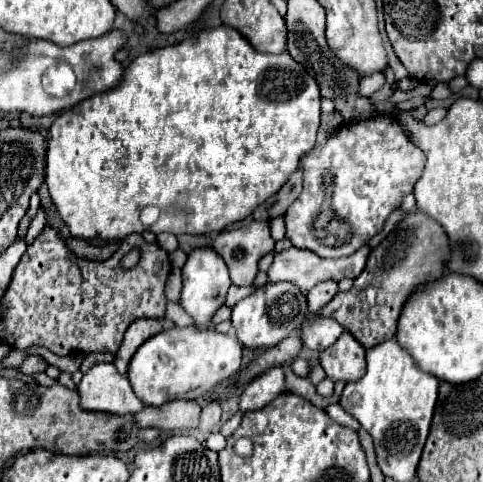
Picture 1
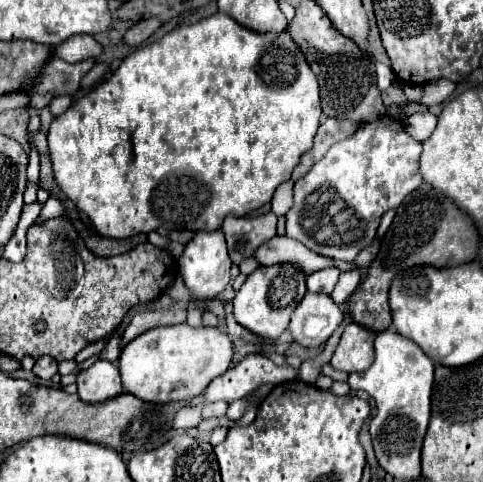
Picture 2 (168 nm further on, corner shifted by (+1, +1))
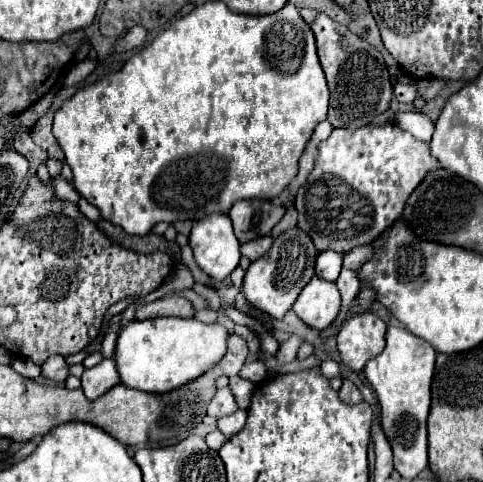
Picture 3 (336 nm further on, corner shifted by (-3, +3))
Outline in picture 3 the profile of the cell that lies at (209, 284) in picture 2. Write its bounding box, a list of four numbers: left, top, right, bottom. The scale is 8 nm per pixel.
[189,214,239,280]

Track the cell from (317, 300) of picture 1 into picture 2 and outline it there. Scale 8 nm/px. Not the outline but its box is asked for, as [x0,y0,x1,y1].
[307,266,339,294]

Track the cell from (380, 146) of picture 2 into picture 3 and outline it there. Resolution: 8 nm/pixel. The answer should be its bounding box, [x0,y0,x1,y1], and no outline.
[295,122,439,254]

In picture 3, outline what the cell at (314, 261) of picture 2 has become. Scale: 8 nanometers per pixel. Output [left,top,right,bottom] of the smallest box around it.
[241,236,273,262]

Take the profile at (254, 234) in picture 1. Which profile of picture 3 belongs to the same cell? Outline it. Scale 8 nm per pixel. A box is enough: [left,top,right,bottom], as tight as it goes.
[229,200,285,244]

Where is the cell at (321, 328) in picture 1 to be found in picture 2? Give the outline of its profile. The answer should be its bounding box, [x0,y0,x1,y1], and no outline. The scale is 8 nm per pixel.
[289,292,343,348]

